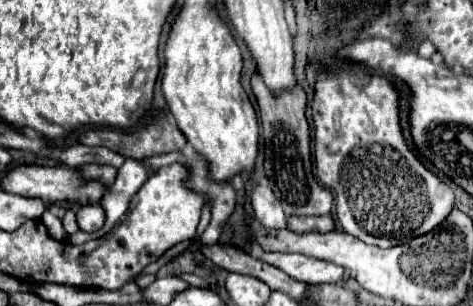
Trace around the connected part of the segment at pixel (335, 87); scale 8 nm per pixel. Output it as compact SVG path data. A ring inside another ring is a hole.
M350 67L350 69L338 69L338 71L328 71L320 69L316 73L316 83L314 83L314 99L312 99L312 121L314 121L314 161L316 161L316 175L320 183L324 183L328 189L334 191L336 195L336 213L342 229L358 239L362 239L368 245L378 245L378 247L394 247L402 245L404 239L412 239L418 235L424 235L426 231L432 231L442 219L446 219L446 213L454 207L454 191L436 175L432 173L422 161L414 155L414 151L408 147L404 135L402 135L402 125L400 125L400 91L394 87L394 83L382 75L368 73L366 69L360 67Z

